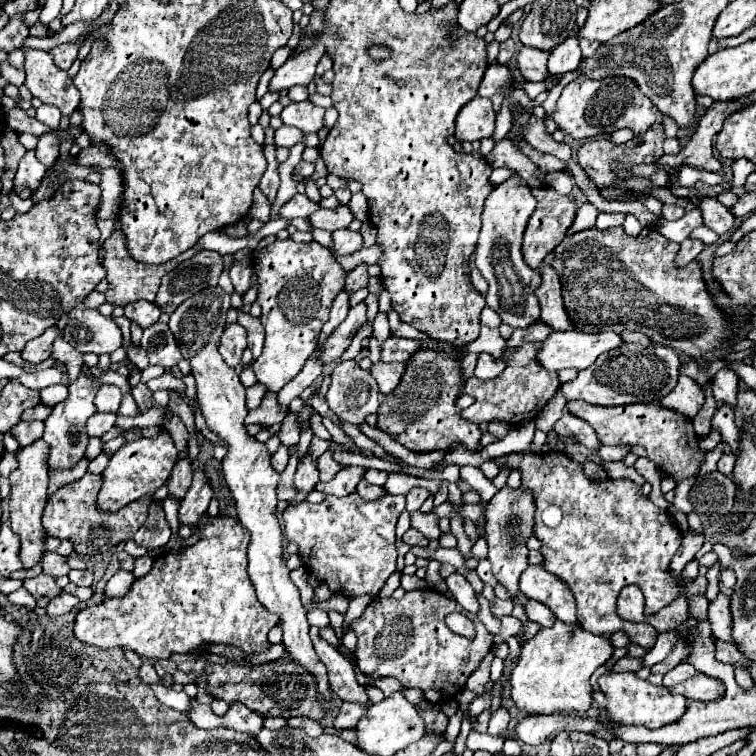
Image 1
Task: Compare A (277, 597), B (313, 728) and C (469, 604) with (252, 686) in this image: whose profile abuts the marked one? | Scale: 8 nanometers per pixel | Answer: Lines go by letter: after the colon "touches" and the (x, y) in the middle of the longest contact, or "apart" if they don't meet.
A: touches (310, 676)
B: touches (310, 718)
C: apart

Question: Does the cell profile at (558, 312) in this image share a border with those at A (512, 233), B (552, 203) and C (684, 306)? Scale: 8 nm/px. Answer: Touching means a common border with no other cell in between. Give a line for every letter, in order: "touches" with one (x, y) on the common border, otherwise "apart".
A: touches (535, 294)
B: touches (543, 258)
C: touches (560, 290)

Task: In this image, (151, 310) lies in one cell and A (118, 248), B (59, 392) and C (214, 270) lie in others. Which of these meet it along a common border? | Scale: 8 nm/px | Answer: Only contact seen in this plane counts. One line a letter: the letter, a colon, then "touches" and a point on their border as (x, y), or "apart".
A: touches (140, 299)
B: apart
C: touches (159, 305)

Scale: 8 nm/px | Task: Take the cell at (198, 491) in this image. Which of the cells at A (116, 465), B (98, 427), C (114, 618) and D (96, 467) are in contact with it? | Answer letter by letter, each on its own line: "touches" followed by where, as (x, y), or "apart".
A: apart
B: apart
C: touches (199, 517)
D: apart

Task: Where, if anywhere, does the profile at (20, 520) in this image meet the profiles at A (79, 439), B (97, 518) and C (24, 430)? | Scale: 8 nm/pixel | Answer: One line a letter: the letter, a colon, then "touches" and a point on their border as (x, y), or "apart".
A: touches (49, 452)
B: touches (41, 517)
C: touches (31, 443)

